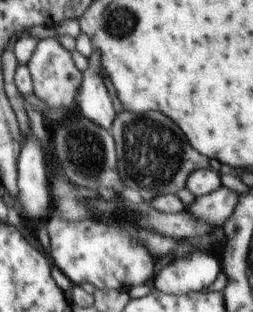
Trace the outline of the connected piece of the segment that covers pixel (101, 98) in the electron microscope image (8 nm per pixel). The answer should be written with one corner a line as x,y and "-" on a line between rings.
94,48
90,55
89,66
83,71
83,84
79,88
79,100
77,100
77,110
93,124
103,126
105,130
110,130
114,124
115,112
113,104
109,98
109,92
103,84
101,78
101,54

